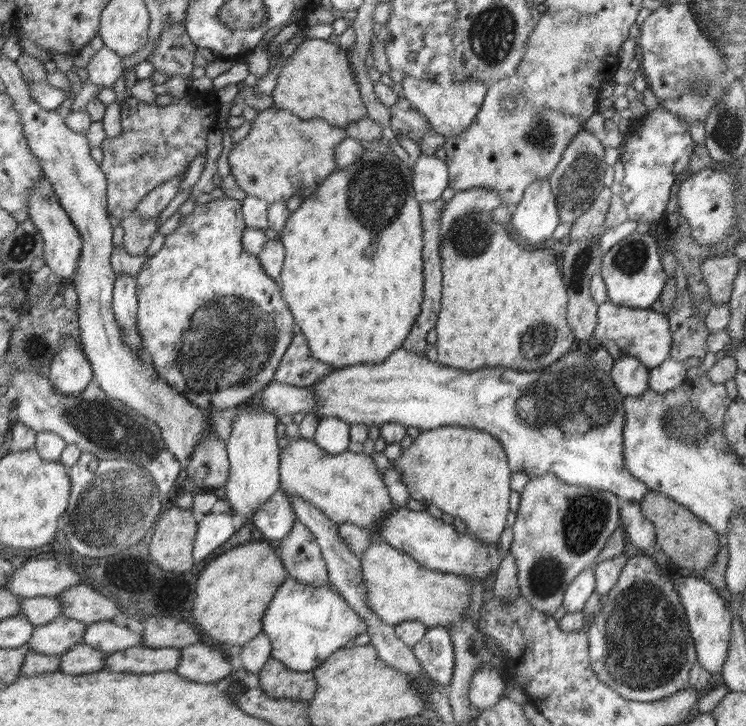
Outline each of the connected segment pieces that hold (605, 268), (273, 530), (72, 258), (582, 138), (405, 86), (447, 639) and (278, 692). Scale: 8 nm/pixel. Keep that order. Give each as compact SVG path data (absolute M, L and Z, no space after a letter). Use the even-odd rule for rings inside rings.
M634 231L616 243L603 256L600 273L609 300L614 304L635 309L651 308L652 304L660 298L667 280L653 232Z
M278 489L264 504L261 504L252 516L252 527L264 536L266 541L284 540L298 517L289 502L289 497Z
M46 178L40 180L38 186L34 186L27 196L28 216L39 230L43 238L43 258L45 265L51 268L51 272L57 274L61 281L71 281L79 263L82 243L77 228L72 224L70 217L57 201L56 193L52 190L50 182Z
M580 129L564 149L560 162L547 180L552 194L555 196L561 222L573 223L580 218L594 202L594 199L605 188L604 172L607 164L604 162L605 148L600 141L587 129Z
M406 76L402 82L401 95L405 100L410 102L413 108L420 114L426 116L428 123L432 128L447 139L449 136L456 136L463 133L468 126L474 122L474 118L480 112L482 104L484 104L487 88L480 82L460 82L460 84L452 84L448 88L436 84L436 82L416 80L412 76Z
M429 627L424 633L422 640L413 644L411 647L415 657L420 662L422 669L426 672L428 678L440 686L441 689L446 690L453 677L454 669L454 649L453 642L447 627Z
M268 658L257 674L261 689L275 699L294 699L310 703L317 689L316 674L288 670L281 660Z

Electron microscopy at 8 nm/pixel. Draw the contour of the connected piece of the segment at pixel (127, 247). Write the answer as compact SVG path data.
M136 211L128 218L121 220L124 228L124 250L135 257L145 255L146 249L150 246L154 234L158 231L158 217L144 220Z

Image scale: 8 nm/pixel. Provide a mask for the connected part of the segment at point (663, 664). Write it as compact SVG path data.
M650 553L634 556L623 566L600 614L587 630L587 637L588 658L596 676L625 699L653 703L689 686L689 672L697 663L697 653L684 605L680 602L678 591L674 589L674 583L661 574Z

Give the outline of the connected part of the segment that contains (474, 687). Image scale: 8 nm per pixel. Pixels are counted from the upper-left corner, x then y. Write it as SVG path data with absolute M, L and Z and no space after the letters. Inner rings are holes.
M482 665L471 678L469 699L477 709L484 710L495 705L502 695L506 682L493 666Z

